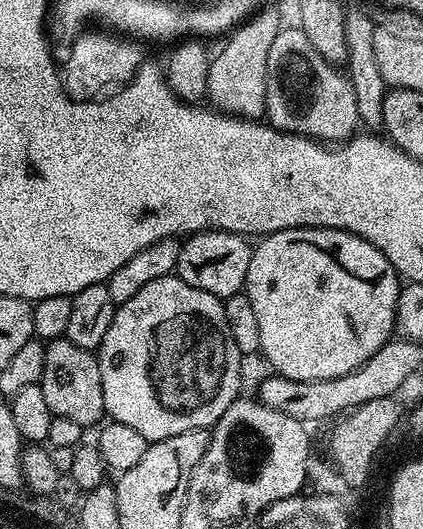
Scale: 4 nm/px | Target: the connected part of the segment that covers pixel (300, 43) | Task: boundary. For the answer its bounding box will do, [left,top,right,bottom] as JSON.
[266,28,361,143]

